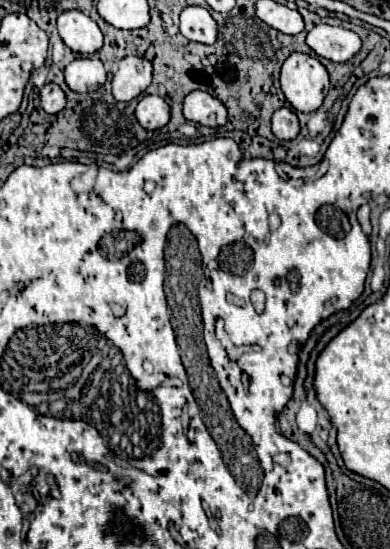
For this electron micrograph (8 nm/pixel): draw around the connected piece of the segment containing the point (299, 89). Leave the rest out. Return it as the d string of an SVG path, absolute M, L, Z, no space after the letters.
M293 52L281 66L281 90L297 112L315 112L329 92L327 68L313 56Z

